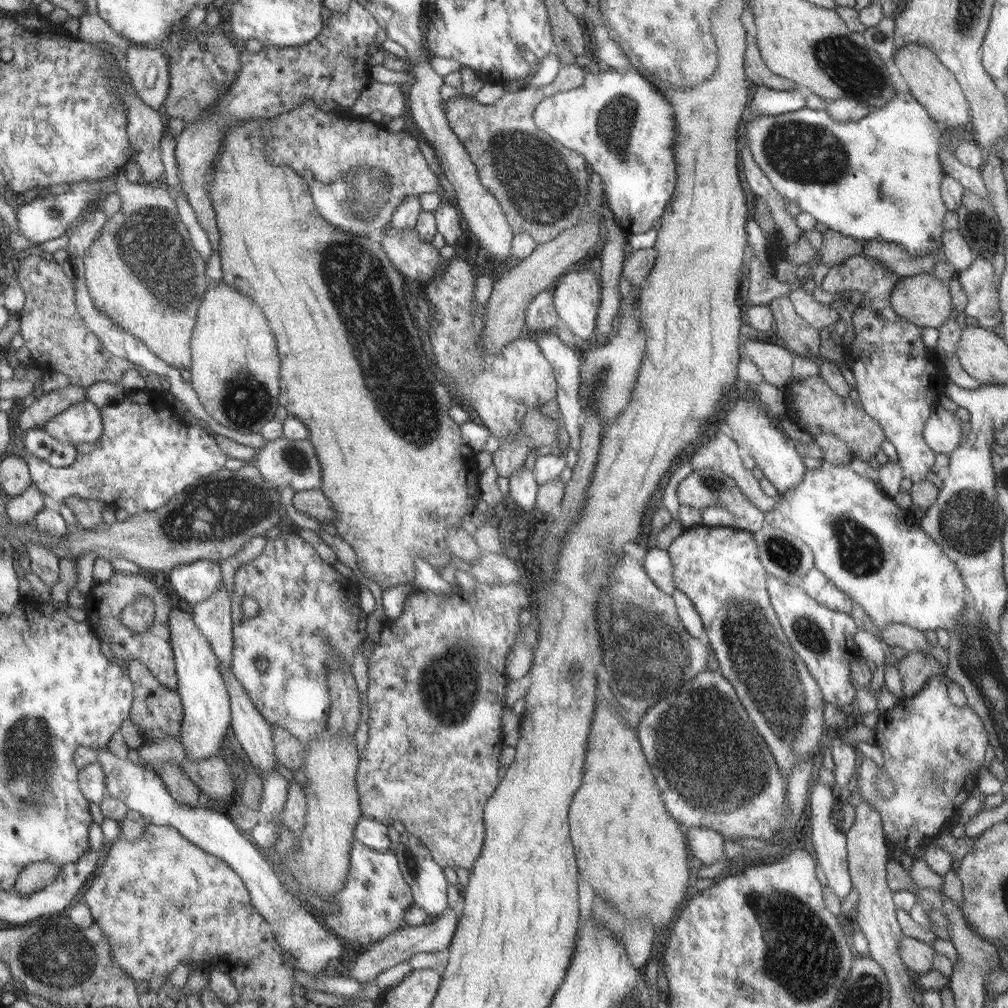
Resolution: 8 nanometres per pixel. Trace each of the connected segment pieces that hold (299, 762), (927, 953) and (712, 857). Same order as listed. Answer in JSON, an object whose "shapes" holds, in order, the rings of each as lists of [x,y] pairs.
{"shapes":[[[[275,724],[271,725],[277,760],[288,768],[288,770],[298,770],[303,768],[305,759],[305,748],[302,743],[289,732],[283,730]]],[[[906,935],[902,937],[898,949],[899,957],[914,974],[932,970],[932,959],[935,953],[931,944]]],[[[691,826],[687,829],[687,836],[690,840],[690,850],[702,864],[708,866],[727,858],[724,855],[725,839],[719,832]]]]}

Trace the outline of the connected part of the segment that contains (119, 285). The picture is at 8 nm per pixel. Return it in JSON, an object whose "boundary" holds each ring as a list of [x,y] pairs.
{"boundary":[[[126,173],[116,174],[114,192],[121,198],[120,210],[108,219],[94,244],[84,257],[85,281],[95,307],[113,322],[123,326],[132,336],[143,342],[166,365],[182,371],[190,370],[192,338],[201,303],[211,284],[206,272],[210,258],[198,250],[186,218],[182,218],[182,202],[171,188],[159,184],[131,183]]]}

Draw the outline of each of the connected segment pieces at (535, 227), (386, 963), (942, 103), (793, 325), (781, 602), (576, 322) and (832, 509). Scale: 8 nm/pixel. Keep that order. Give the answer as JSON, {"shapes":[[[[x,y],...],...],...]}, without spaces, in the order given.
{"shapes":[[[[563,64],[556,79],[542,88],[522,87],[518,92],[505,92],[495,104],[484,105],[472,98],[457,96],[446,101],[446,117],[454,134],[461,140],[480,172],[481,182],[498,198],[514,235],[528,233],[536,244],[554,240],[562,231],[578,225],[588,202],[588,163],[580,154],[569,150],[542,131],[534,122],[537,106],[554,94],[573,90],[585,82],[585,73],[576,64]]],[[[450,908],[429,923],[420,926],[405,925],[400,930],[393,932],[380,942],[373,943],[371,946],[362,949],[356,954],[352,961],[352,966],[347,977],[353,978],[358,982],[374,981],[375,978],[386,968],[392,968],[395,964],[400,964],[409,960],[418,953],[436,953],[448,950],[453,934],[456,932],[458,916]]],[[[918,43],[897,47],[893,60],[898,70],[900,70],[902,78],[908,84],[910,95],[926,109],[932,120],[948,130],[969,130],[970,105],[964,97],[964,92],[958,81],[956,81],[956,77],[929,48]]],[[[779,296],[769,307],[775,316],[778,336],[784,340],[784,346],[795,355],[808,356],[815,360],[820,357],[820,339],[824,333],[812,328],[793,307],[787,296]]],[[[775,577],[768,579],[773,610],[781,619],[782,631],[789,636],[797,655],[819,684],[825,704],[841,707],[853,703],[857,689],[850,682],[850,660],[860,656],[854,643],[857,625],[850,614],[834,611],[816,602],[800,587],[788,585]]],[[[587,260],[556,282],[552,288],[553,305],[563,326],[584,340],[594,336],[596,310],[600,304],[600,284],[585,267]]],[[[822,460],[822,464],[816,469],[806,469],[803,479],[793,488],[789,488],[780,495],[775,507],[766,513],[766,522],[772,528],[779,528],[803,540],[813,552],[815,558],[815,568],[824,574],[824,577],[831,581],[838,590],[846,594],[854,603],[858,603],[866,614],[872,619],[872,625],[878,630],[882,630],[884,625],[904,624],[916,630],[929,631],[937,629],[958,630],[962,614],[966,610],[968,589],[962,581],[962,576],[956,564],[942,552],[942,549],[920,528],[919,519],[914,516],[910,509],[903,509],[898,506],[892,497],[882,492],[877,482],[856,473],[850,464],[835,465]]]]}

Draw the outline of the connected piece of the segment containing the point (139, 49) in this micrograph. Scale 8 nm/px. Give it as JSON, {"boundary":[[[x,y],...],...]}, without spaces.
{"boundary":[[[130,45],[124,50],[125,74],[130,77],[131,86],[138,98],[154,111],[163,112],[170,88],[169,60],[162,46]]]}

